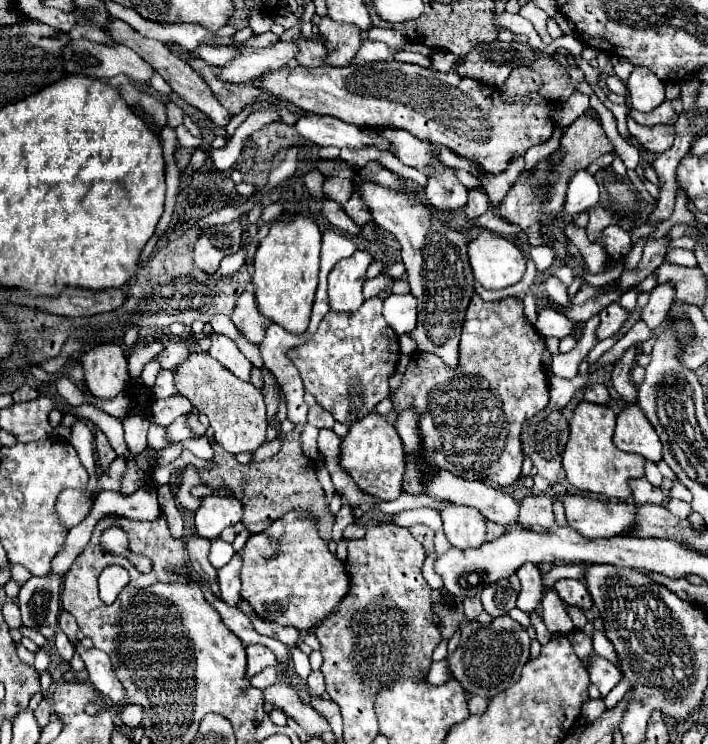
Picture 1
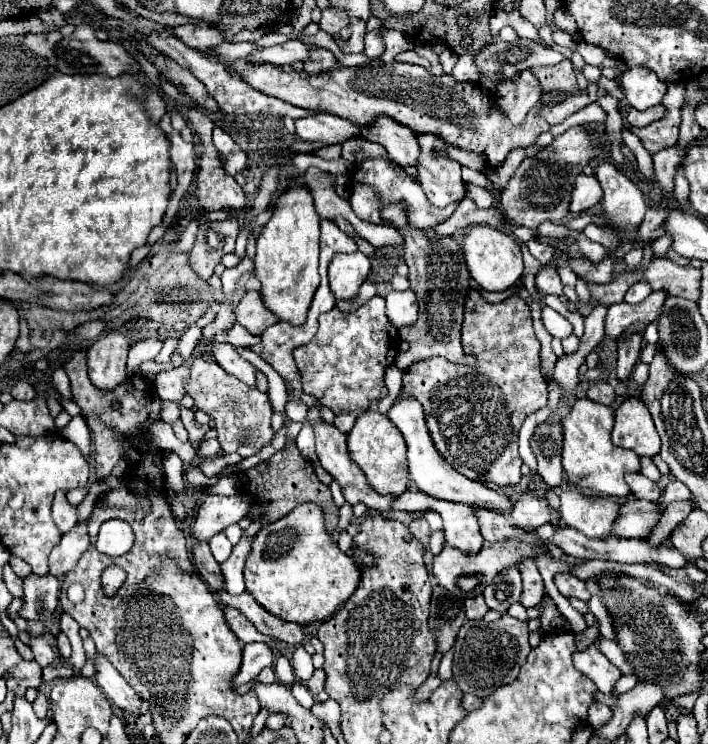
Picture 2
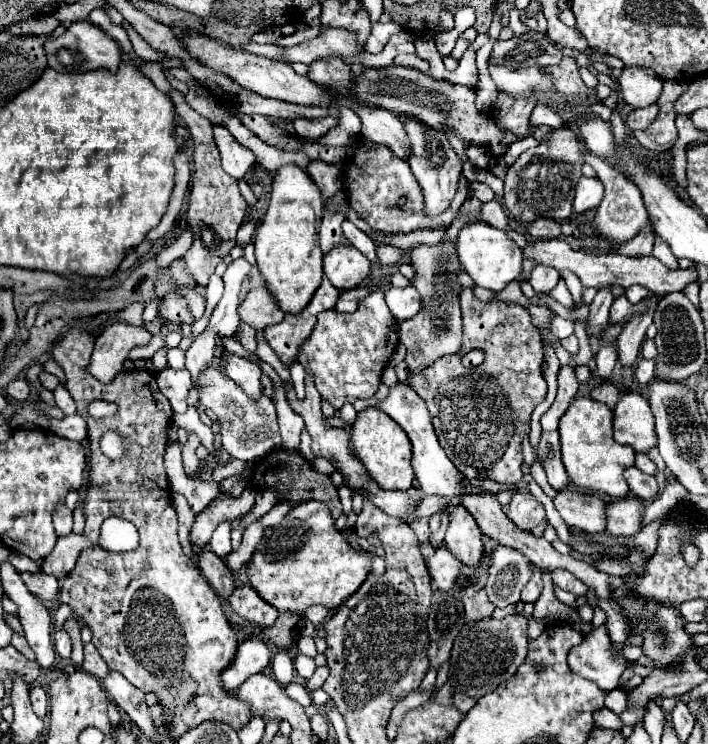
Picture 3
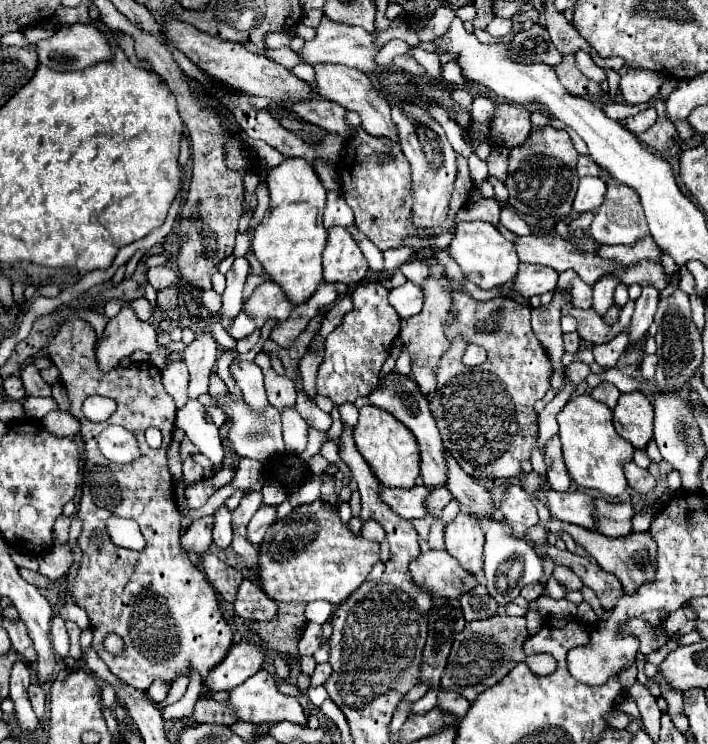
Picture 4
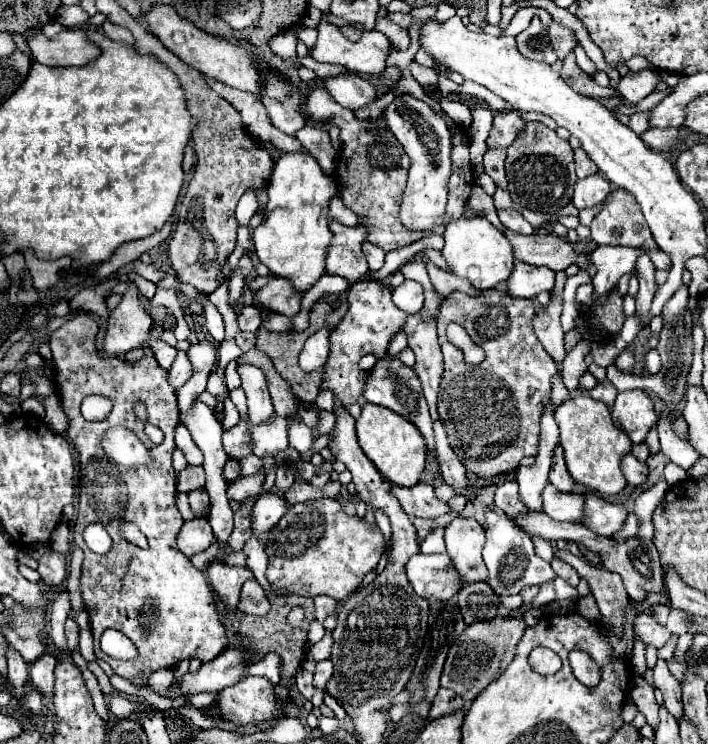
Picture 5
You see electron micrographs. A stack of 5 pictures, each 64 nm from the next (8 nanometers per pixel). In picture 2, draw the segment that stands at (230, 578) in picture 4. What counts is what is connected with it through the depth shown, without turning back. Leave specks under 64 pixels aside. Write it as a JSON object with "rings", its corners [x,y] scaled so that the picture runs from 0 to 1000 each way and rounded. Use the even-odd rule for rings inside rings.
{"rings":[[[280,728],[271,737],[271,755],[282,777],[297,788],[297,793],[314,793],[316,774],[311,769],[311,758],[299,750],[297,734],[291,728]]]}

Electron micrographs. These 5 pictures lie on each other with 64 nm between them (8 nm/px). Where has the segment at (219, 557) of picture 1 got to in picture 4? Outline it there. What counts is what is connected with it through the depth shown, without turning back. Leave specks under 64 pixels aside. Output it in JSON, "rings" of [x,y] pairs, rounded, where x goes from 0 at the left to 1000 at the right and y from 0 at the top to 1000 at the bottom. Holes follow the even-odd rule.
{"rings":[[[311,680],[302,688],[305,704],[302,704],[302,731],[314,739],[319,739],[328,728],[328,702],[325,702],[325,685]]]}

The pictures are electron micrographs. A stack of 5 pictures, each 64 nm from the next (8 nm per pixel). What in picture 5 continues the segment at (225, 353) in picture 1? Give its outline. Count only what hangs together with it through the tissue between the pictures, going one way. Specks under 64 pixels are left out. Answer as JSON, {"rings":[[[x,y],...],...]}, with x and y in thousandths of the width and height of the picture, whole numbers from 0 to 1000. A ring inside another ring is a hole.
{"rings":[[[339,489],[336,495],[342,522],[347,527],[350,538],[350,559],[359,570],[376,567],[387,559],[387,546],[376,522],[376,508],[373,500],[356,489]]]}

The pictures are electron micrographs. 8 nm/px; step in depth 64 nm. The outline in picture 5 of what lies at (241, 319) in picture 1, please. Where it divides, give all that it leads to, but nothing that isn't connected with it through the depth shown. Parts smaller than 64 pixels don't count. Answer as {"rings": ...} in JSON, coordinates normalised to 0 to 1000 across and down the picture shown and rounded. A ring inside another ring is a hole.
{"rings":[[[381,374],[381,379],[359,395],[356,411],[364,409],[370,411],[370,417],[381,417],[412,427],[424,419],[424,403],[427,395],[415,392],[410,379],[404,379],[401,374]]]}

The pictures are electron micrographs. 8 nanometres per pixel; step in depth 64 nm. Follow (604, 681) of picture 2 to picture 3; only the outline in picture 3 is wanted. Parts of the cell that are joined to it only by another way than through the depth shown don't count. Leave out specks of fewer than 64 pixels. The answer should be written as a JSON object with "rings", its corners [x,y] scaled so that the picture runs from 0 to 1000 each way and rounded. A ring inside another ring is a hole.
{"rings":[[[853,841],[833,849],[822,866],[805,874],[802,892],[811,906],[842,917],[856,930],[873,925],[876,909],[884,898],[884,887],[867,879],[864,860],[859,858]]]}

